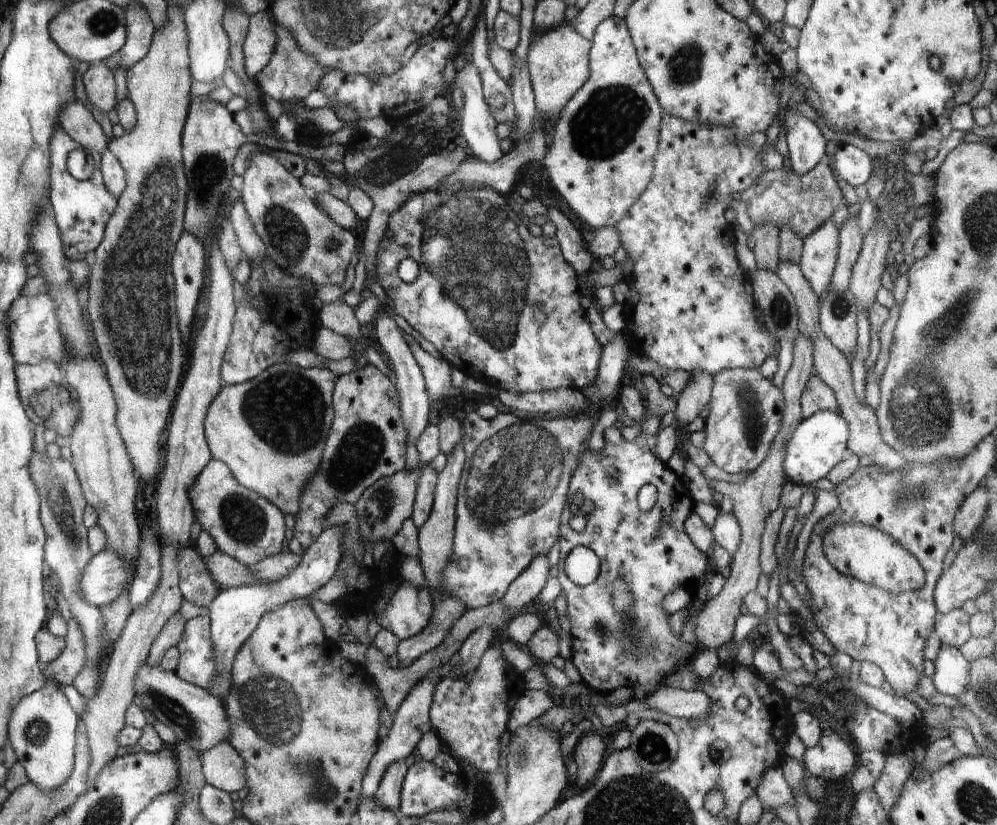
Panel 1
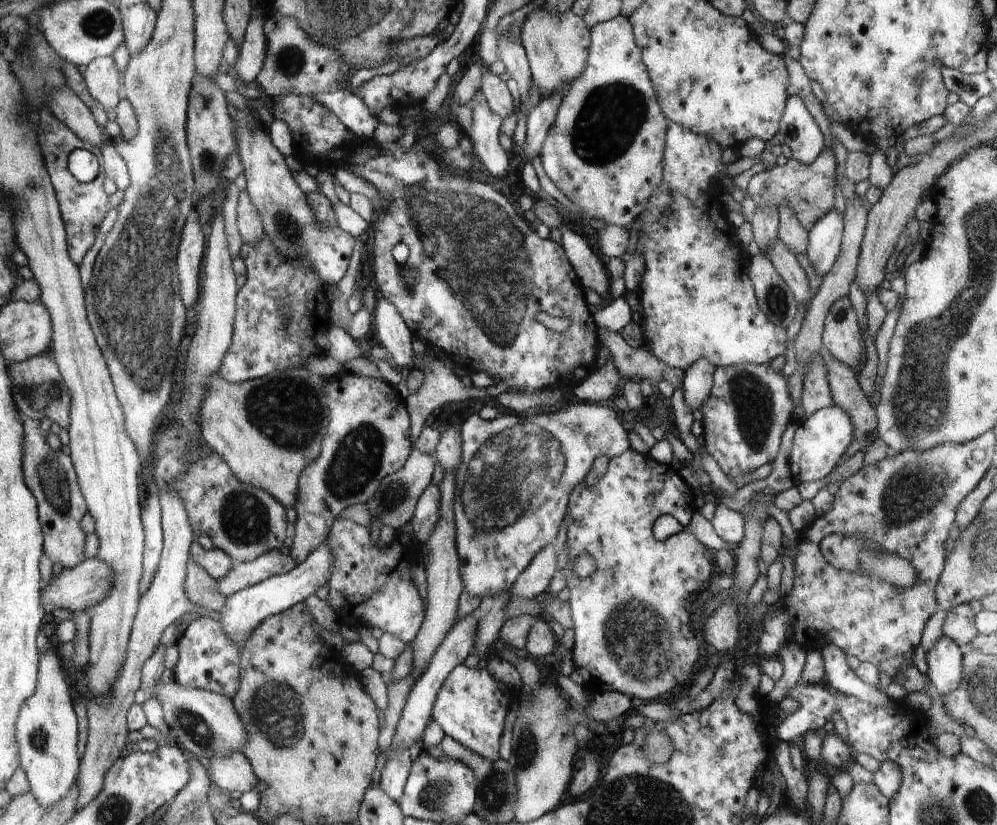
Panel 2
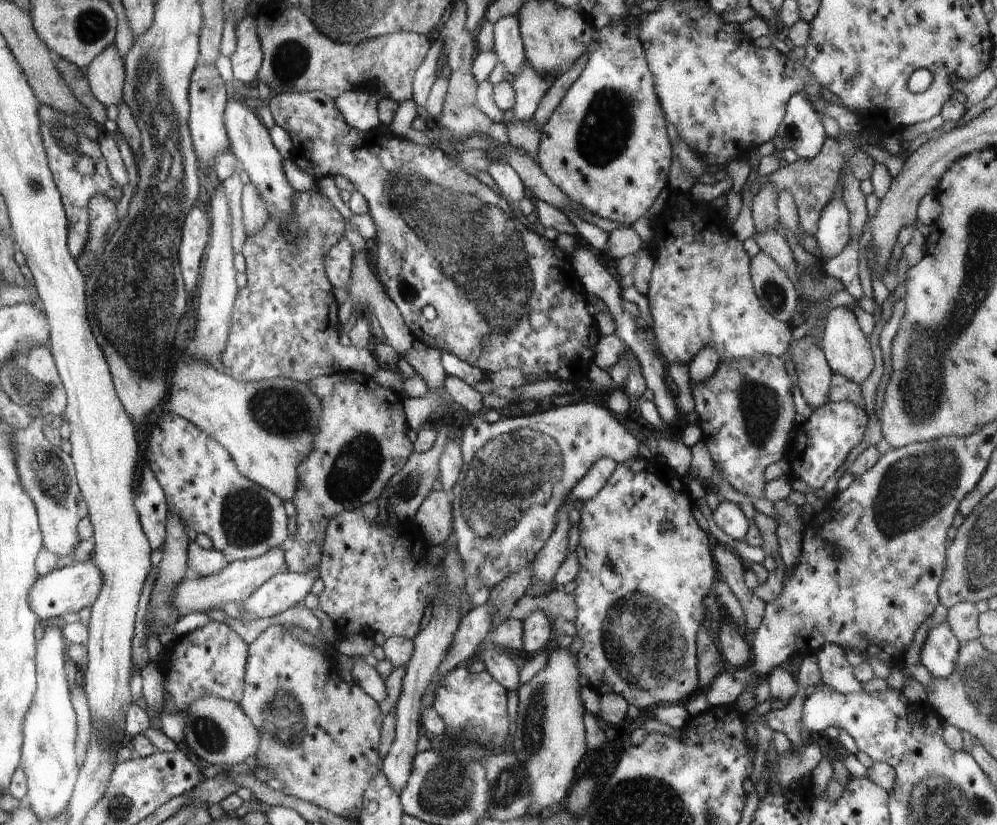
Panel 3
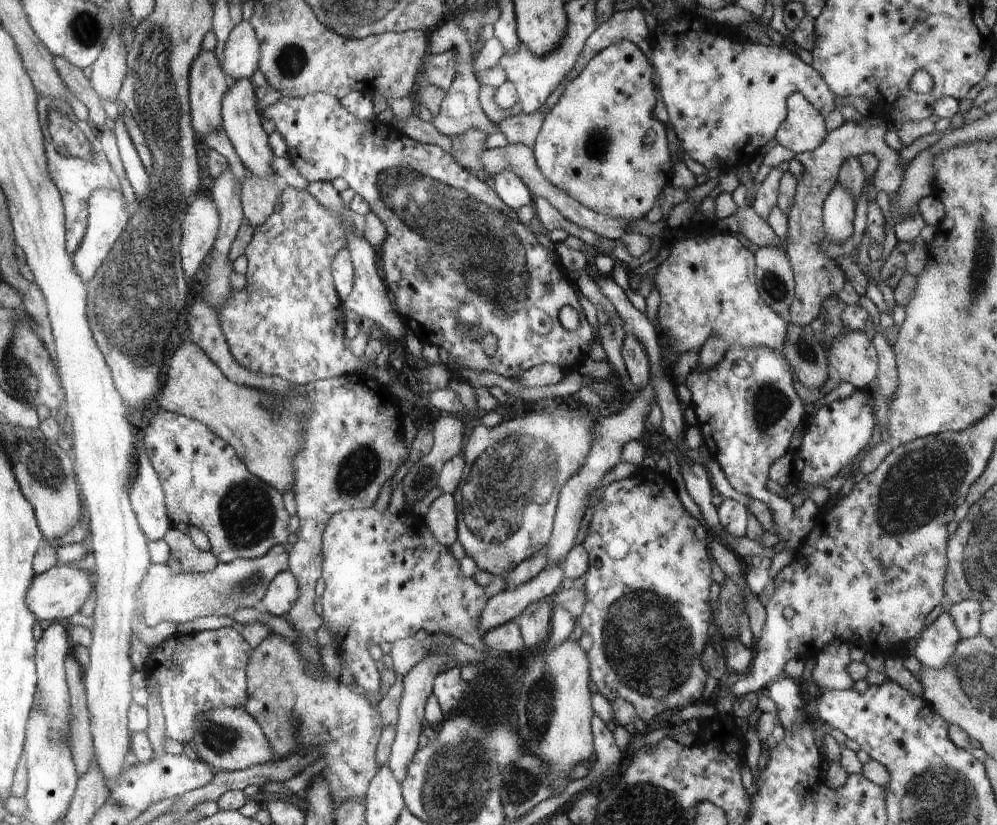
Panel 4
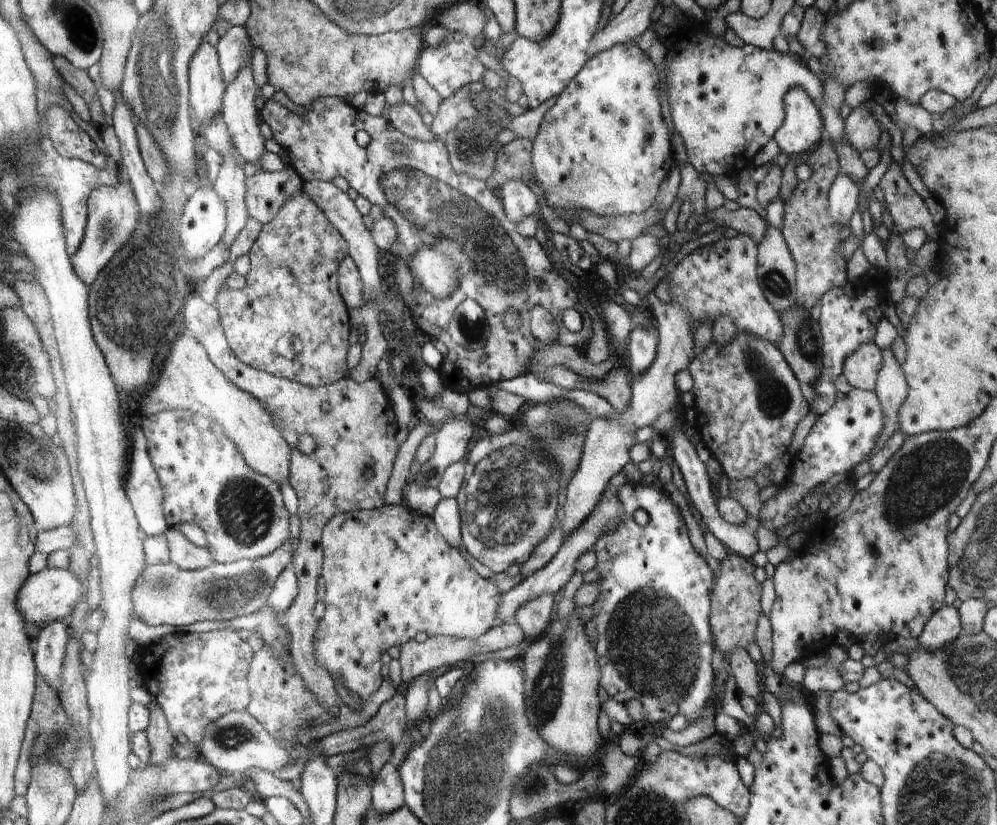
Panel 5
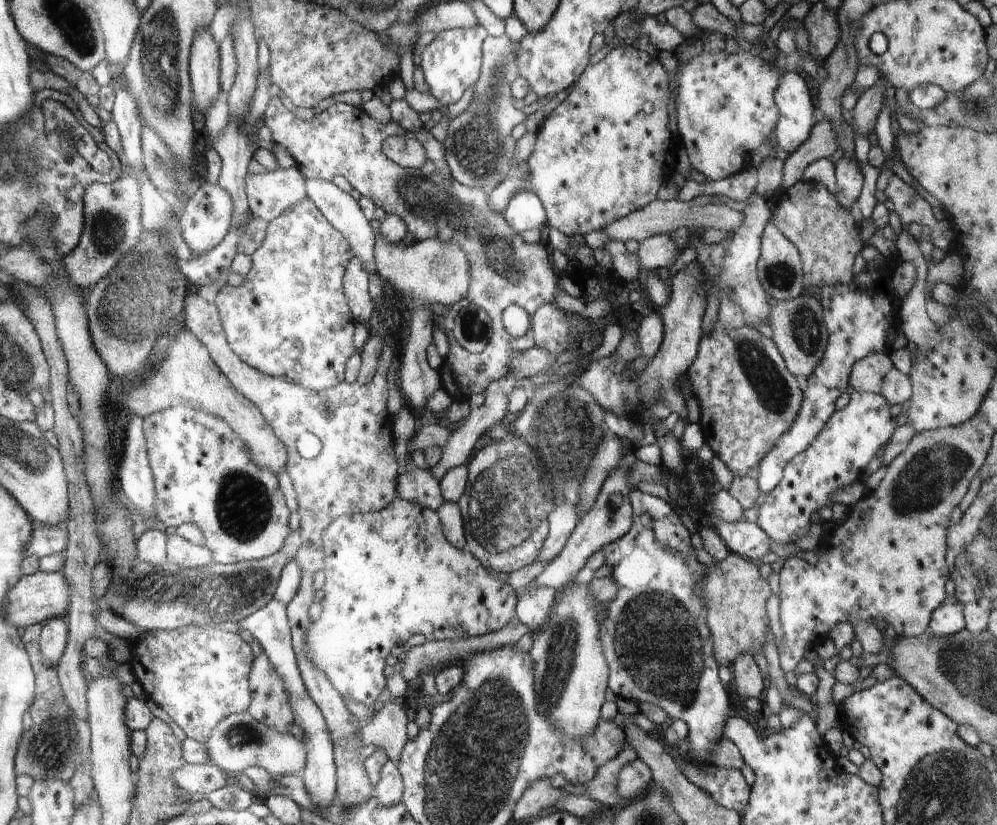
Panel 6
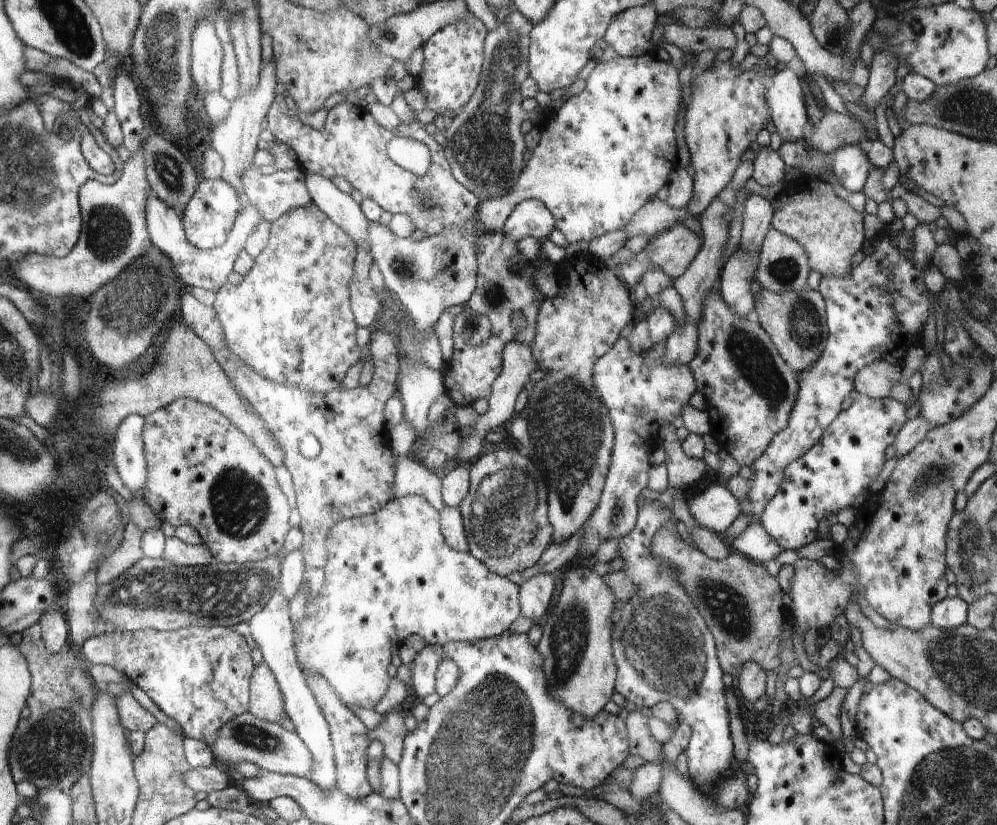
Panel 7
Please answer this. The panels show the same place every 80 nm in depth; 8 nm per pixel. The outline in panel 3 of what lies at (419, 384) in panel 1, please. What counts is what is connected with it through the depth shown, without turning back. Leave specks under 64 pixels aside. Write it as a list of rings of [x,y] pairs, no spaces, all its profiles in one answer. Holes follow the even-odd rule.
[[[366,249],[361,252],[355,252],[354,274],[352,275],[352,284],[348,290],[343,290],[343,301],[341,303],[340,315],[342,320],[346,322],[346,318],[354,314],[368,314],[373,313],[374,318],[378,320],[380,328],[386,336],[387,343],[402,356],[410,347],[413,346],[413,336],[406,326],[402,318],[400,310],[394,301],[388,296],[385,291],[385,286],[380,282],[377,274],[372,271],[370,263],[368,262],[368,251]]]

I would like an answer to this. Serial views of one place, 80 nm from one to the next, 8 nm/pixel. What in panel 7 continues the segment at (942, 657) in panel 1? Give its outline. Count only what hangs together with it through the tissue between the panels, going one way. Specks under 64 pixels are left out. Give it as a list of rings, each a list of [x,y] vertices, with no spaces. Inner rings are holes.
[[[946,596],[932,605],[931,623],[942,630],[958,628],[967,622],[968,605],[958,596],[952,598]]]

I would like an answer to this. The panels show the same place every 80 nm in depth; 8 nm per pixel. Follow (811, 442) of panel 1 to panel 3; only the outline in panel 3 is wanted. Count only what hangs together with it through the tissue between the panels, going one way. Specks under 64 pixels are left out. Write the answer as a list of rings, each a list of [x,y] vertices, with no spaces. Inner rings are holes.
[[[829,400],[814,410],[809,419],[793,431],[793,444],[798,450],[798,456],[790,462],[792,476],[804,480],[814,489],[822,488],[826,480],[844,464],[850,450],[862,440],[868,420],[865,410],[853,402],[835,403]]]

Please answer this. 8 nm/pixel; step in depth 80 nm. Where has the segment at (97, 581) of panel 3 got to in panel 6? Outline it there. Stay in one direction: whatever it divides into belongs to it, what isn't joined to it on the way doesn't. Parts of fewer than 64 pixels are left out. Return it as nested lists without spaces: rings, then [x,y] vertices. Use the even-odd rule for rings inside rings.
[[[62,570],[55,573],[38,571],[33,575],[24,575],[11,592],[8,592],[8,596],[4,600],[6,602],[4,604],[6,616],[8,616],[8,620],[12,620],[11,624],[18,628],[31,627],[32,625],[40,626],[56,617],[65,618],[71,592],[72,588],[70,588]]]

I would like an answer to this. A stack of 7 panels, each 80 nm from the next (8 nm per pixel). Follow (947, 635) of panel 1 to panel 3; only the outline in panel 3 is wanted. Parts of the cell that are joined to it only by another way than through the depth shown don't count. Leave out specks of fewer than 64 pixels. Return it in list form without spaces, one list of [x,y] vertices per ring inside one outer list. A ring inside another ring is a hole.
[[[962,601],[948,608],[946,622],[961,645],[978,639],[981,635],[978,628],[978,615],[978,609],[972,601]]]

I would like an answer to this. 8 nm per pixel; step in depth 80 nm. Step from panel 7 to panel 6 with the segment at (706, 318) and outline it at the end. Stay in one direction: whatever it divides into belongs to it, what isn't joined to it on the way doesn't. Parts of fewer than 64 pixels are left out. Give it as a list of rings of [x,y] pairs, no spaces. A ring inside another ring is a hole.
[[[716,321],[714,328],[701,336],[696,358],[688,367],[686,374],[691,381],[692,395],[695,395],[696,398],[698,398],[701,406],[701,420],[699,425],[701,426],[702,434],[704,434],[704,440],[706,440],[708,446],[713,450],[713,454],[718,456],[718,458],[728,466],[734,477],[743,477],[752,466],[758,466],[764,456],[766,456],[778,440],[780,440],[784,432],[788,432],[788,429],[792,426],[797,412],[799,411],[800,403],[802,402],[802,381],[787,369],[784,359],[782,358],[780,351],[777,349],[777,346],[774,344],[774,341],[764,330],[749,327],[748,325],[735,329],[727,329]]]

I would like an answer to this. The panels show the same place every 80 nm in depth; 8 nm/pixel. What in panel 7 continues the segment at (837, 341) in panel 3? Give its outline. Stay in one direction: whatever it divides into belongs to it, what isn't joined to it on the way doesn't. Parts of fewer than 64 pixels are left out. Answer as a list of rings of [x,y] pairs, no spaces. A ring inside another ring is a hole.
[[[880,361],[862,367],[855,374],[854,389],[869,398],[892,397],[895,386],[903,381],[901,365]]]

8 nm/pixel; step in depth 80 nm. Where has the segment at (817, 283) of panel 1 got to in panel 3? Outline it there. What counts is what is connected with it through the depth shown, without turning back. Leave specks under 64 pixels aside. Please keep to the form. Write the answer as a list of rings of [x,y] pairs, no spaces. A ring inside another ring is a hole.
[[[833,197],[824,207],[817,222],[814,238],[820,249],[820,263],[836,256],[851,239],[850,213],[844,201]]]

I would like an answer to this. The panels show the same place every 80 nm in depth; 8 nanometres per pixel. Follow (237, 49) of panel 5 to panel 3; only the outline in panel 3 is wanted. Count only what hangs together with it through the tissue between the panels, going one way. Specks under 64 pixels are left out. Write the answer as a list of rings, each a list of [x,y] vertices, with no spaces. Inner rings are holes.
[[[245,14],[236,26],[236,50],[229,56],[235,80],[254,85],[263,61],[263,50],[257,33],[256,16]]]

